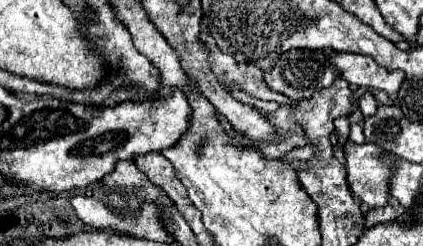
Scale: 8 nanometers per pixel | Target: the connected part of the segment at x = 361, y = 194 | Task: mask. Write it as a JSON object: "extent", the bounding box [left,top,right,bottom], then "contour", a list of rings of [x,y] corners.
{"extent":[344,143,388,207],"contour":[[[344,143],[346,179],[352,195],[364,205],[384,207],[388,203],[388,165],[382,161],[382,149],[372,143]]]}

